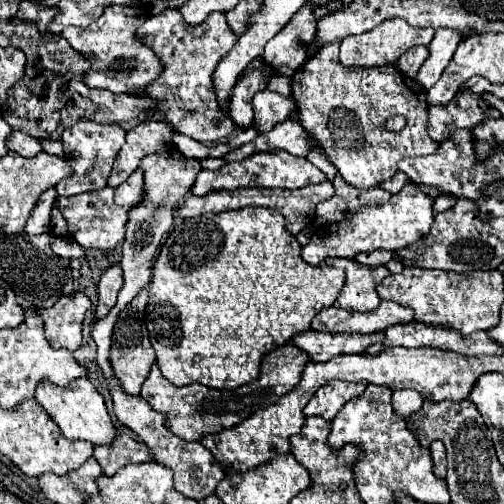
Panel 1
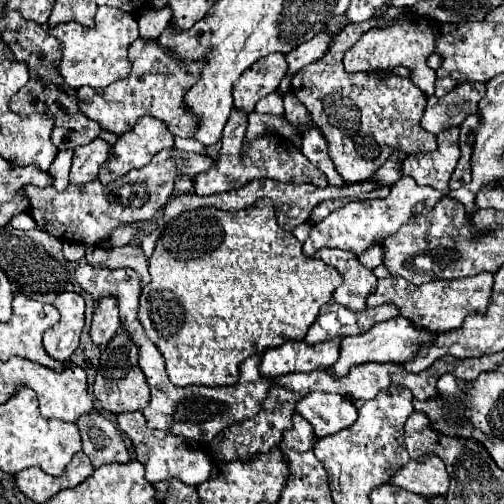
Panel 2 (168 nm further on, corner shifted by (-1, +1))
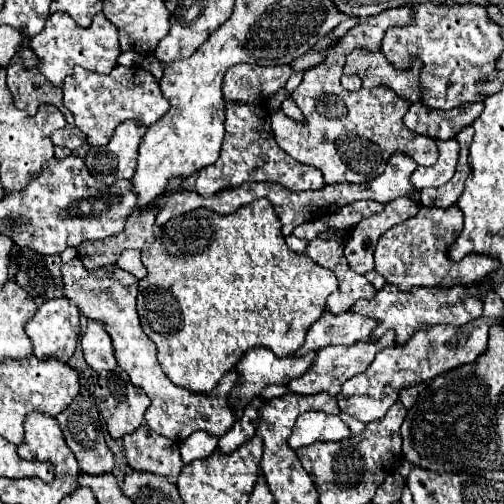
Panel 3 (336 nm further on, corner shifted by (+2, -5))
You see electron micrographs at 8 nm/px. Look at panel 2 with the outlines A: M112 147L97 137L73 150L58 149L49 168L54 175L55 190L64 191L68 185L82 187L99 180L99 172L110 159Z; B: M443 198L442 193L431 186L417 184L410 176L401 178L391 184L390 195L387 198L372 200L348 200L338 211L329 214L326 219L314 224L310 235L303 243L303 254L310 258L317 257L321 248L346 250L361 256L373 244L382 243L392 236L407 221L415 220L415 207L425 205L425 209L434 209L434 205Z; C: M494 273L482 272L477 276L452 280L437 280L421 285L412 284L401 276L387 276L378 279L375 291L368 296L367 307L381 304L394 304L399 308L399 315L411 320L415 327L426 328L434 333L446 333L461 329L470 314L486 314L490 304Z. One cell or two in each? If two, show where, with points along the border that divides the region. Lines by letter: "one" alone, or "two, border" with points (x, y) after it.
A: two, border (73, 150), (68, 172), (69, 184)
B: one
C: one

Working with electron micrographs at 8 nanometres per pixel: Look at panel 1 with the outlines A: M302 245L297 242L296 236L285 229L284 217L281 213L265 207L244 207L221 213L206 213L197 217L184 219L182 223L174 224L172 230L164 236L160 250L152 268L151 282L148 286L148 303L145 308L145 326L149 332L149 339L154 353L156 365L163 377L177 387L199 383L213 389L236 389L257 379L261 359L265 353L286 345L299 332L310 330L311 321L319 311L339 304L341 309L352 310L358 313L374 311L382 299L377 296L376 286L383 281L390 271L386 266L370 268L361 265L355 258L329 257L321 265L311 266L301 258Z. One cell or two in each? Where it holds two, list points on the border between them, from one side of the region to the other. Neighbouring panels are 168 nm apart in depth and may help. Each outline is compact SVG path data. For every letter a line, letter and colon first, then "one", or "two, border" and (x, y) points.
A: two, border (325, 263), (337, 266), (345, 276), (342, 287), (336, 296), (336, 303)

